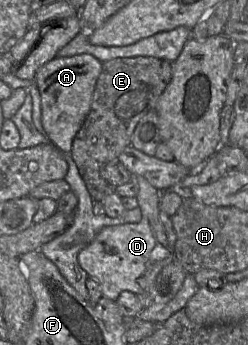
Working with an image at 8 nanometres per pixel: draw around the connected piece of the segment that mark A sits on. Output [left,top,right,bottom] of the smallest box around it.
[34,54,102,154]

